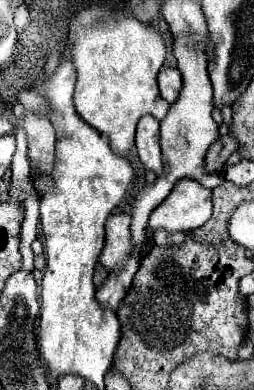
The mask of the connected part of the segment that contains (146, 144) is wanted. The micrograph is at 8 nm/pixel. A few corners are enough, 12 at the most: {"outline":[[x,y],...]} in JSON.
{"outline":[[144,115],[136,129],[142,165],[162,173],[158,119]]}

